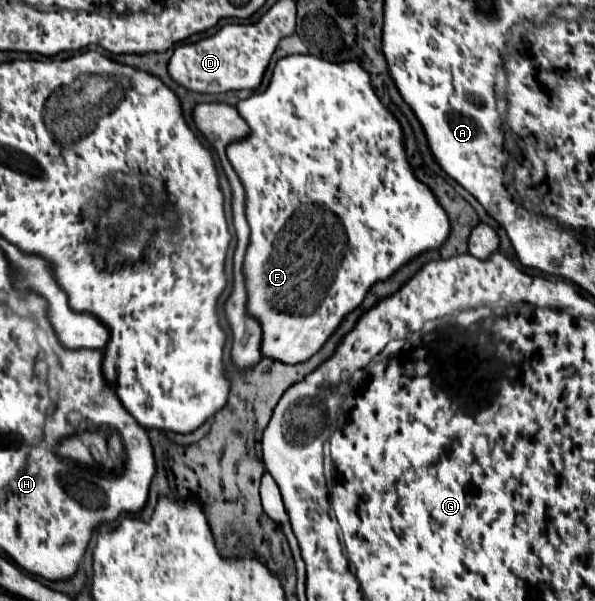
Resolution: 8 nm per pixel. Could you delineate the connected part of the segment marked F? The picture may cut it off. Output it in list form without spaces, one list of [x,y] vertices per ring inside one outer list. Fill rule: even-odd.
[[[301,53],[287,55],[277,61],[269,87],[263,93],[253,93],[251,97],[239,101],[235,107],[251,129],[245,139],[233,141],[227,145],[227,157],[245,187],[245,197],[247,197],[245,215],[247,215],[249,227],[251,227],[249,251],[245,253],[245,267],[243,267],[245,287],[249,287],[249,315],[257,315],[257,321],[261,323],[261,329],[263,329],[261,357],[273,359],[273,361],[279,361],[285,365],[305,363],[325,345],[325,341],[337,331],[341,321],[363,303],[365,295],[369,293],[369,289],[377,281],[391,279],[393,273],[397,273],[403,265],[411,263],[421,253],[441,249],[445,245],[445,239],[451,235],[451,223],[449,223],[445,209],[439,205],[435,193],[423,181],[417,179],[417,175],[407,159],[407,153],[405,153],[405,137],[403,137],[403,129],[401,129],[397,117],[375,95],[373,85],[371,85],[371,75],[357,61],[329,63],[329,61],[315,57],[315,55],[301,55]],[[285,113],[287,113],[287,117],[295,119],[293,121],[295,129],[287,131],[285,133],[287,137],[279,141],[277,121],[279,121],[279,117],[285,117]]]

